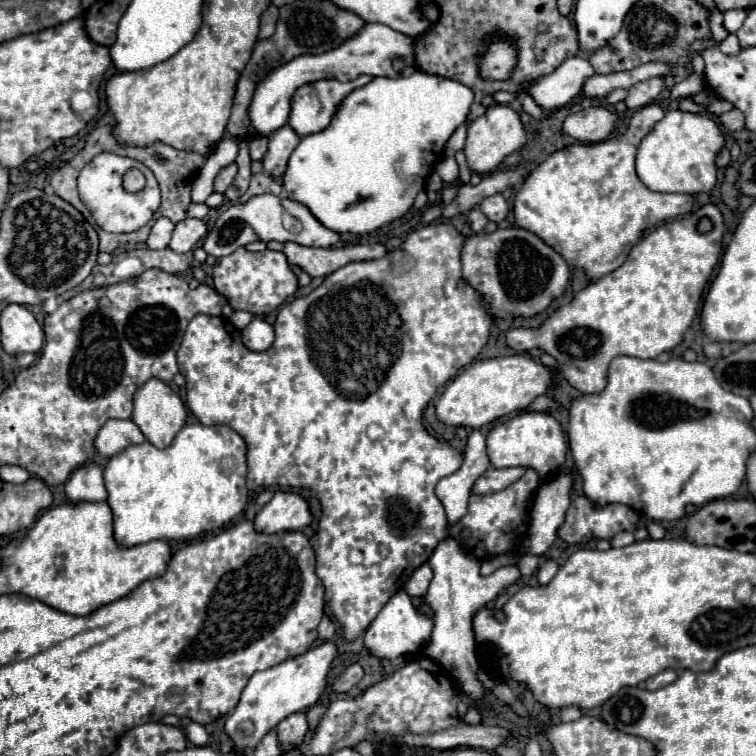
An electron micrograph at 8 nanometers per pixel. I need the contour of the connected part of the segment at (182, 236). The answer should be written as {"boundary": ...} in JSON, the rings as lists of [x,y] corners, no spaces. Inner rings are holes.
{"boundary":[[[183,219],[181,223],[175,225],[173,237],[169,241],[169,249],[177,253],[187,253],[199,245],[199,241],[207,235],[207,227],[201,219]]]}

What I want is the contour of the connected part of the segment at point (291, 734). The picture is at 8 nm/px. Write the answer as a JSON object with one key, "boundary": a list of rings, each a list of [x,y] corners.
{"boundary":[[[293,713],[279,723],[279,739],[283,743],[295,743],[297,745],[299,741],[303,741],[307,729],[309,729],[309,725],[305,719],[305,713]]]}

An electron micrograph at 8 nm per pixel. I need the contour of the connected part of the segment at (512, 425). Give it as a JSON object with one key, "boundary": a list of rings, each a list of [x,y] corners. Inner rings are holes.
{"boundary":[[[531,411],[531,413],[521,413],[493,427],[487,435],[487,451],[489,451],[489,459],[493,467],[497,469],[503,469],[503,467],[535,469],[543,483],[547,477],[551,477],[551,473],[563,467],[565,455],[567,455],[567,443],[563,437],[563,429],[553,415]]]}

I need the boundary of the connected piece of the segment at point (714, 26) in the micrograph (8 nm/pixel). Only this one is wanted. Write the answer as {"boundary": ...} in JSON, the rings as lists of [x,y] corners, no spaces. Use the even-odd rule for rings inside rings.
{"boundary":[[[703,7],[703,9],[709,13],[709,27],[713,38],[716,42],[720,43],[729,35],[723,27],[723,15],[721,15],[719,9],[709,9],[709,7]]]}

